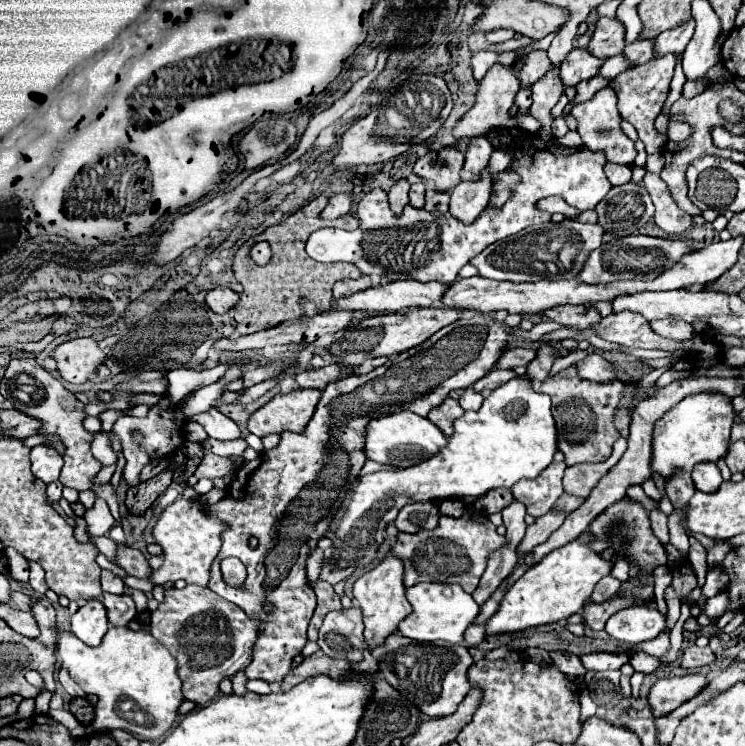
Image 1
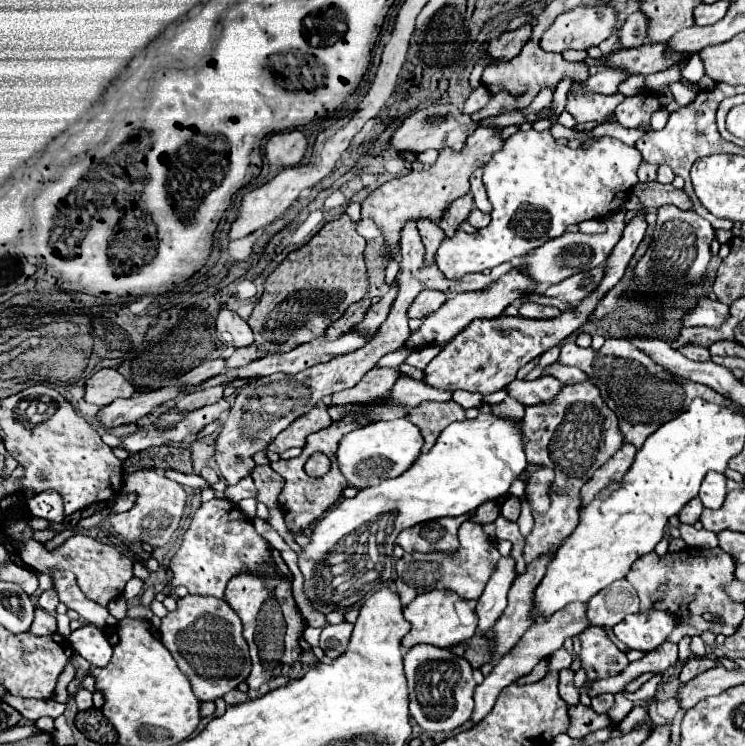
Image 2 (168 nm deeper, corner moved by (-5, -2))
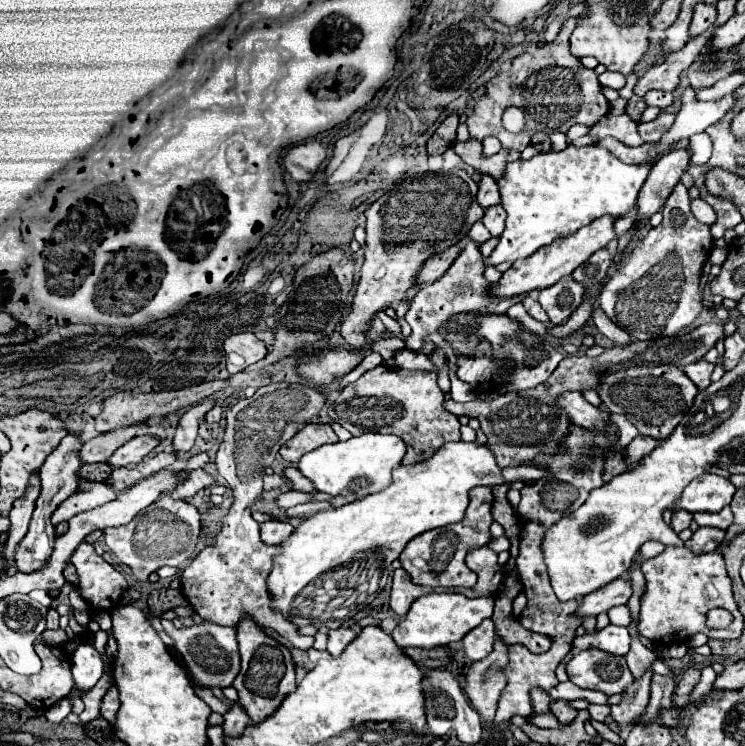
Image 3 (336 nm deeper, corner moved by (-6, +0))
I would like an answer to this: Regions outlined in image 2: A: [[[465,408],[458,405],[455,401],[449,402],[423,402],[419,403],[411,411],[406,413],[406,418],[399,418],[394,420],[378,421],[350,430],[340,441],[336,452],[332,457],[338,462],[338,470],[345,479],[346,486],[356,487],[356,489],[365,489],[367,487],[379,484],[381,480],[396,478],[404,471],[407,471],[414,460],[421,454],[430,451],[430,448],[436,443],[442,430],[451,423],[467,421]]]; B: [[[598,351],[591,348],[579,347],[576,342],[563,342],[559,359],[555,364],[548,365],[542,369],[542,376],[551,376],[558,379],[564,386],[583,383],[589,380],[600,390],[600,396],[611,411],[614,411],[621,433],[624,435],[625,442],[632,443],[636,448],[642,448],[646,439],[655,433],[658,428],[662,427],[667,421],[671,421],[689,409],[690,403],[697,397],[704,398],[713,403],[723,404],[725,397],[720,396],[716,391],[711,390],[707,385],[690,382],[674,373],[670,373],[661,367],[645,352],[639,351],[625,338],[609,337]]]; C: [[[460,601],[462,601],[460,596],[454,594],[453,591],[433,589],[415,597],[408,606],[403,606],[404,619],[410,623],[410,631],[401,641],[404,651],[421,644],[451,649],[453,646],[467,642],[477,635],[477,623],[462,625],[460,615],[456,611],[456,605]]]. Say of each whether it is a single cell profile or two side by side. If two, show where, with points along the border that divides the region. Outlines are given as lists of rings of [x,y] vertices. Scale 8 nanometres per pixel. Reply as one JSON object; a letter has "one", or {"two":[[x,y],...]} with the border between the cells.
{"A":{"two":[[406,418],[417,427],[421,435],[423,441],[420,449],[421,453]]},"B":{"two":[[556,362],[577,366],[588,379]]},"C":"one"}

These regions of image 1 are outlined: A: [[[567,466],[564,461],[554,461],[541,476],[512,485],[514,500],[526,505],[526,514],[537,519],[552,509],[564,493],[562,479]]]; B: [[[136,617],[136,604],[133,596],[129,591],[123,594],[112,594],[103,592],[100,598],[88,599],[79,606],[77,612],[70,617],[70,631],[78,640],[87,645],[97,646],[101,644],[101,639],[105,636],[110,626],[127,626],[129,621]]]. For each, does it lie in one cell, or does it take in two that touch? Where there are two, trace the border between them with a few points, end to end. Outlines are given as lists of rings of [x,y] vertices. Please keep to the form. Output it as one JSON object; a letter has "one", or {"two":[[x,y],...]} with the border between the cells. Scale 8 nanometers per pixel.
{"A":"one","B":{"two":[[100,598],[99,600],[104,606],[110,625]]}}

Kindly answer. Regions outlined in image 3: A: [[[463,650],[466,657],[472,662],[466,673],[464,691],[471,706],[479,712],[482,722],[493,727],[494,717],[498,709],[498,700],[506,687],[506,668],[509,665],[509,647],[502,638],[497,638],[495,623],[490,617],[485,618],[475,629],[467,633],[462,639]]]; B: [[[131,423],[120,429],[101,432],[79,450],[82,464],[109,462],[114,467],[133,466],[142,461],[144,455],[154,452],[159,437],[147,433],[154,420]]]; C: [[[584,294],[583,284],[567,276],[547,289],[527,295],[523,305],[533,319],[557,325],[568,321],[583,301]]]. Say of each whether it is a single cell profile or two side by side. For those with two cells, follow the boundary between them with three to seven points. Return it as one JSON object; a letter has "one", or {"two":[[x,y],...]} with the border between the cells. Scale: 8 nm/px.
{"A":{"two":[[496,637],[488,654],[472,662]]},"B":{"two":[[146,433],[126,440],[108,458],[108,461]]},"C":{"two":[[537,293],[537,300],[540,307],[546,313],[549,323]]}}

